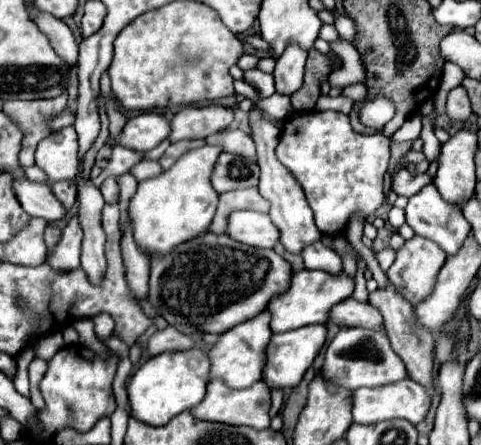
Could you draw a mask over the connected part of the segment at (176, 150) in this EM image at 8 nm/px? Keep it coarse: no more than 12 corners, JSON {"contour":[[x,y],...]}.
{"contour":[[204,139],[174,143],[160,159],[170,169],[188,149],[206,145]]}

